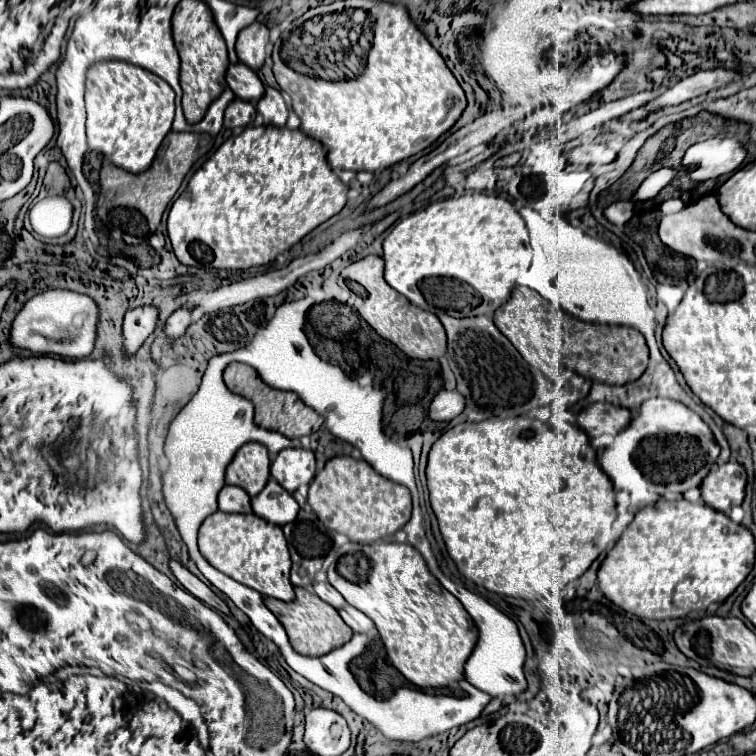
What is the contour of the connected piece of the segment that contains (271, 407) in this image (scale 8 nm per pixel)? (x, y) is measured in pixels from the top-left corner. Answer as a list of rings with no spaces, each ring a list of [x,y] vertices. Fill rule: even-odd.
[[[232,362],[226,370],[224,370],[224,382],[228,388],[232,388],[232,392],[248,398],[254,402],[256,414],[254,414],[254,422],[262,428],[268,430],[278,430],[280,434],[296,440],[302,438],[306,434],[314,434],[322,424],[324,418],[320,414],[316,414],[312,408],[308,408],[294,392],[284,392],[284,390],[276,390],[272,386],[268,386],[266,382],[262,382],[262,378],[258,376],[258,372],[252,366],[240,364],[240,362]]]

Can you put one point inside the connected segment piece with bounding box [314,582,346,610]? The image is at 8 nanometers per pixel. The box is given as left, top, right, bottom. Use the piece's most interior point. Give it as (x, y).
(325, 590)

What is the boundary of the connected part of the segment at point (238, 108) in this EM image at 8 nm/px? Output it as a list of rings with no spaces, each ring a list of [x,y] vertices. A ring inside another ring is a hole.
[[[234,98],[228,108],[226,108],[226,116],[224,116],[224,128],[232,130],[232,128],[238,128],[238,126],[250,126],[256,118],[256,108],[246,102],[246,100],[240,100],[240,98]]]

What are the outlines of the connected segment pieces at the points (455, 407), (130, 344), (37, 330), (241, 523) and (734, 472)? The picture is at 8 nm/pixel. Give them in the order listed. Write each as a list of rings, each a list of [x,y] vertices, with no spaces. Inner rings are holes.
[[[442,390],[438,392],[438,396],[434,396],[432,404],[430,404],[430,418],[432,420],[444,420],[450,422],[452,418],[456,418],[460,412],[464,410],[464,400],[462,396],[454,390]]]
[[[138,306],[134,310],[126,312],[124,318],[124,338],[126,338],[126,350],[136,352],[142,342],[156,330],[160,312],[154,306]]]
[[[46,290],[30,298],[18,312],[10,340],[18,348],[26,348],[32,354],[54,354],[62,358],[86,358],[94,348],[98,308],[92,298],[70,290]]]
[[[210,514],[198,534],[198,546],[202,556],[220,572],[234,578],[236,582],[260,592],[262,596],[272,596],[284,602],[296,598],[294,586],[290,582],[290,552],[280,526],[266,522],[256,514]]]
[[[730,460],[716,472],[710,472],[702,482],[702,498],[710,508],[720,512],[742,504],[746,494],[746,470],[742,464]]]

